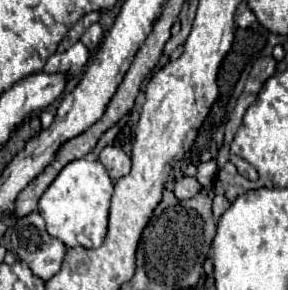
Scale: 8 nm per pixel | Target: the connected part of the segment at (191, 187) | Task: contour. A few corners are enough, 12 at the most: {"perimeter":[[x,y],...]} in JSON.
{"perimeter":[[194,177],[176,183],[174,195],[180,201],[194,197],[200,185]]}

